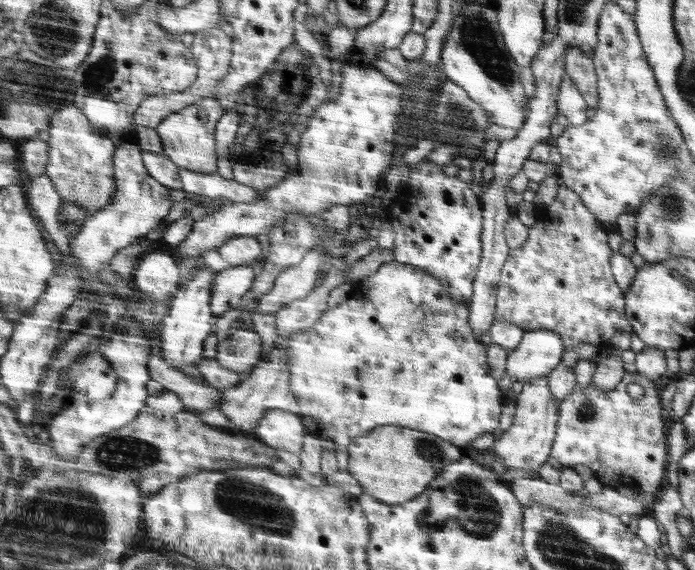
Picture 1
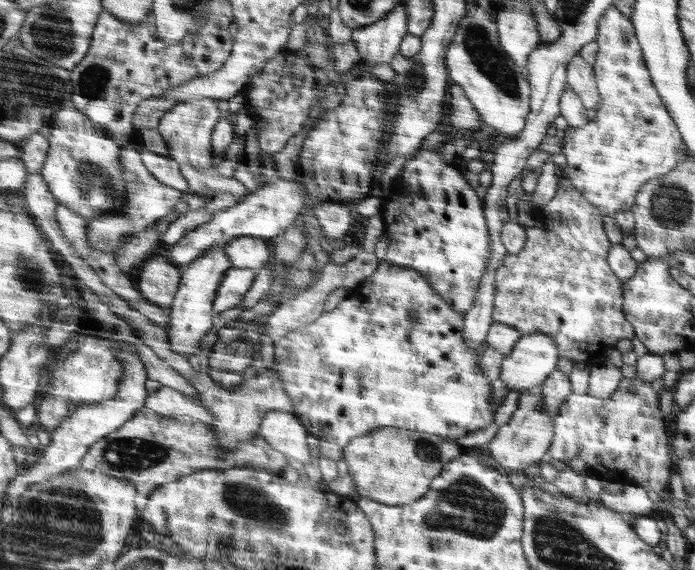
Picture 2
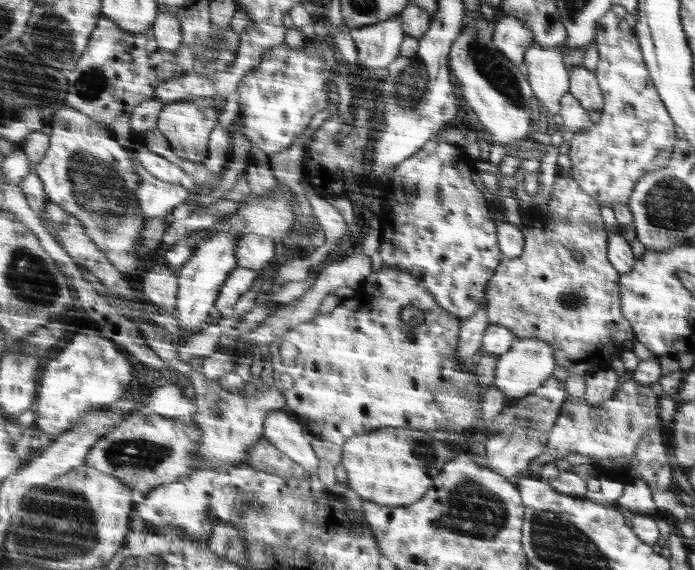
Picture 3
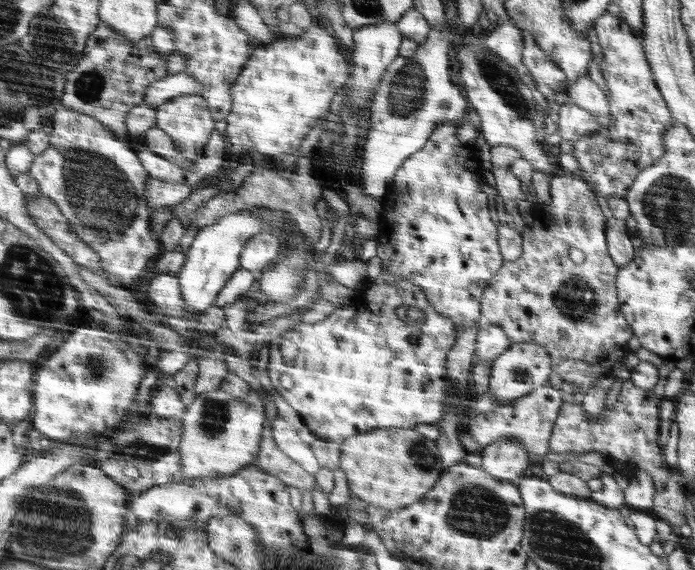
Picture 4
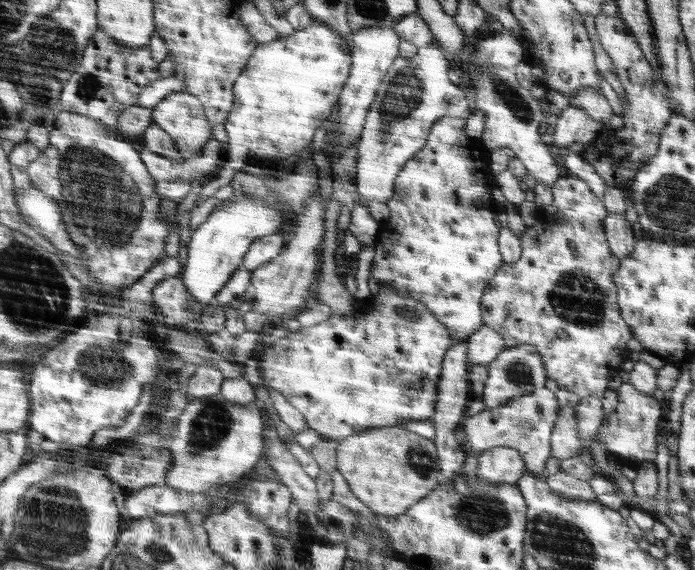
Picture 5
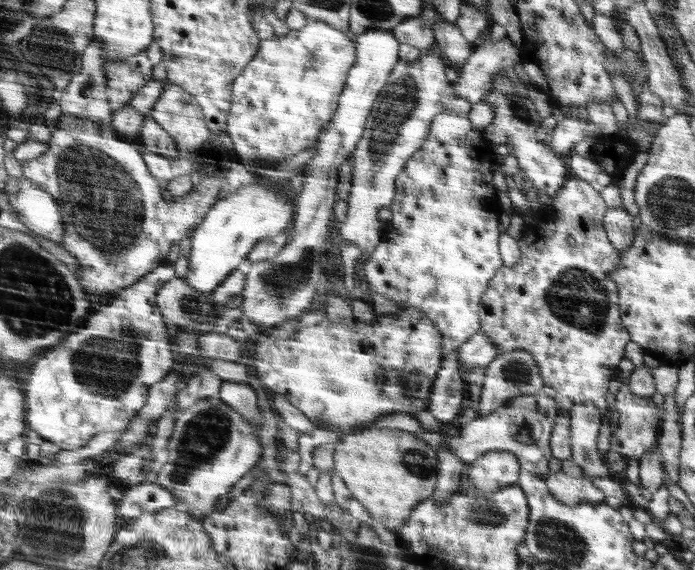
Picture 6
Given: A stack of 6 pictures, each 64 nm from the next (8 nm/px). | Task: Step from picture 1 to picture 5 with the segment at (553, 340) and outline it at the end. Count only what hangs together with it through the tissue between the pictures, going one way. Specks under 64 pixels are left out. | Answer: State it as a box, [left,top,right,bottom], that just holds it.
[483,344,548,409]

